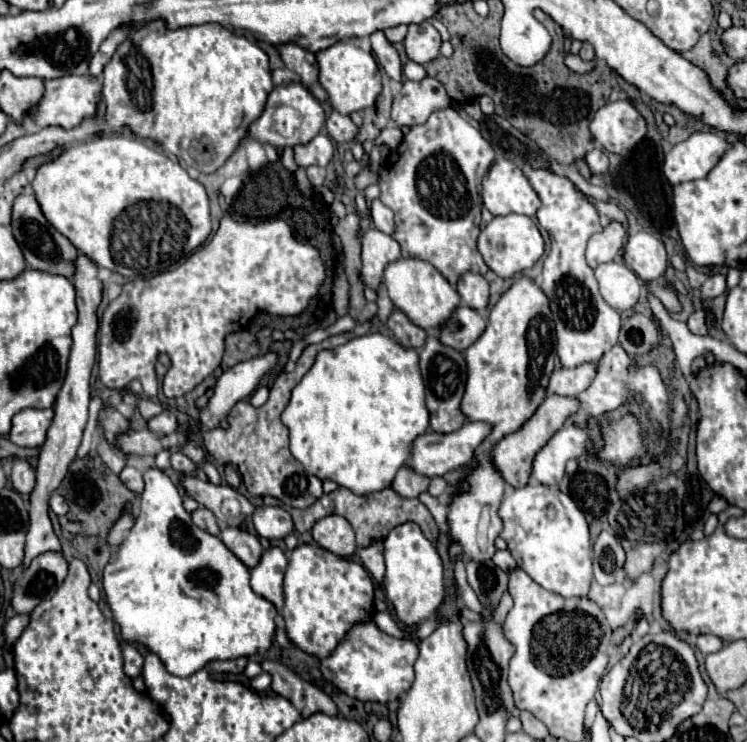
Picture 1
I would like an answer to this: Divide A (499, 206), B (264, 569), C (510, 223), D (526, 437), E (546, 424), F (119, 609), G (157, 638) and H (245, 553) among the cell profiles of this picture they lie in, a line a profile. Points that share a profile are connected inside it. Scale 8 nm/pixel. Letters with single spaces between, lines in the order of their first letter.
A
B
C
D E
F G
H

